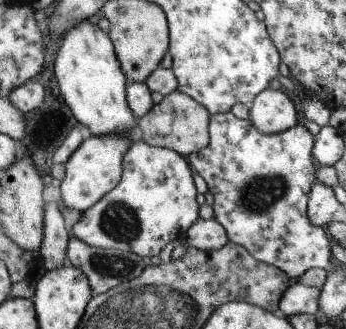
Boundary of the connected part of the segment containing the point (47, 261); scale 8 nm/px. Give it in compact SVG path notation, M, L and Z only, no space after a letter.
M47 203L45 237L39 251L46 270L57 269L67 262L67 247L70 239L58 203Z

